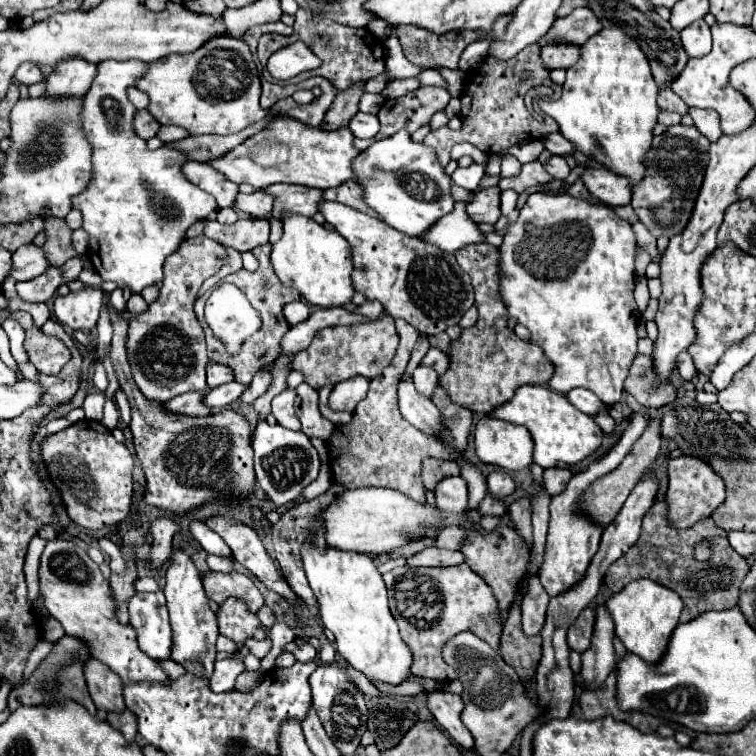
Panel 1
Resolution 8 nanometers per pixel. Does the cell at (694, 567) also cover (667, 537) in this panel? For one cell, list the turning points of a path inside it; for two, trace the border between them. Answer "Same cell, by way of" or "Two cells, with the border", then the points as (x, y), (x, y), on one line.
Same cell, by way of (684, 549)

